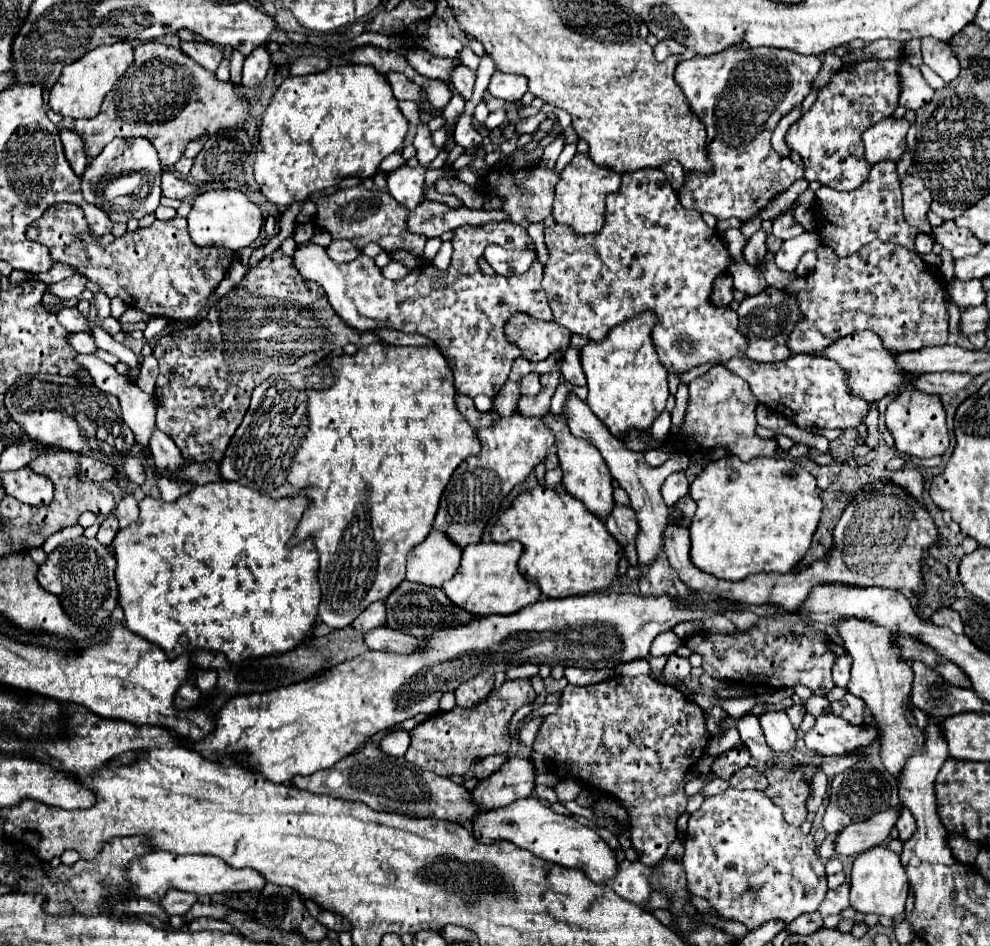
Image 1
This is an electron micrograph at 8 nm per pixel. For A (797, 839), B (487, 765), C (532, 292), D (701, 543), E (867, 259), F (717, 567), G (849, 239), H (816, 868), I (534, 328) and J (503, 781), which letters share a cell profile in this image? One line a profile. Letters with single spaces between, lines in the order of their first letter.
A H
B
C
D F
E
G
I
J

